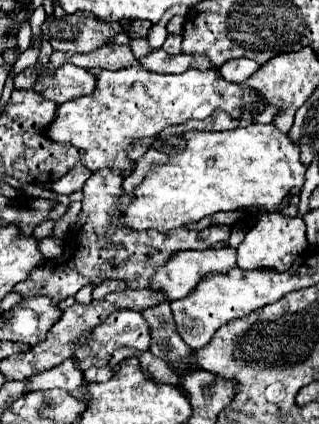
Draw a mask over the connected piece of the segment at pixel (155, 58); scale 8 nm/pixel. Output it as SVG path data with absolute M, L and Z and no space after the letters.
M153 50L147 56L139 58L139 66L151 72L159 72L159 74L177 74L189 68L197 68L197 70L213 68L209 58L205 56L187 56L187 54L173 56L173 54L167 54L165 50Z

